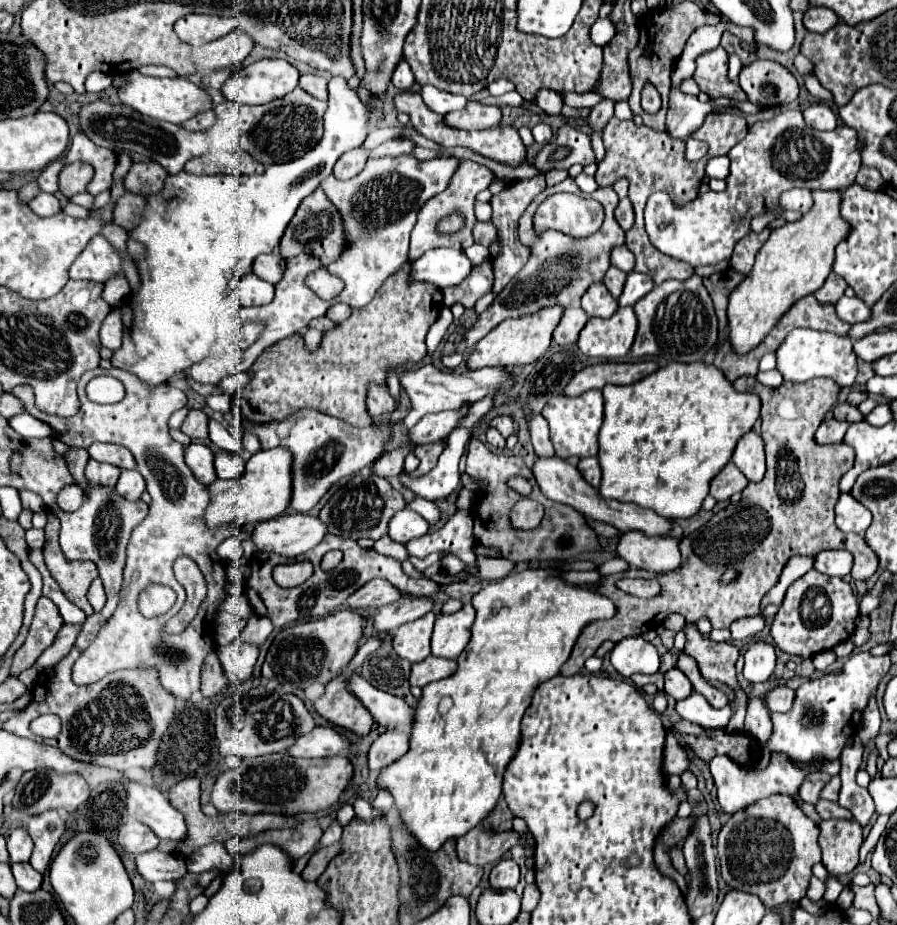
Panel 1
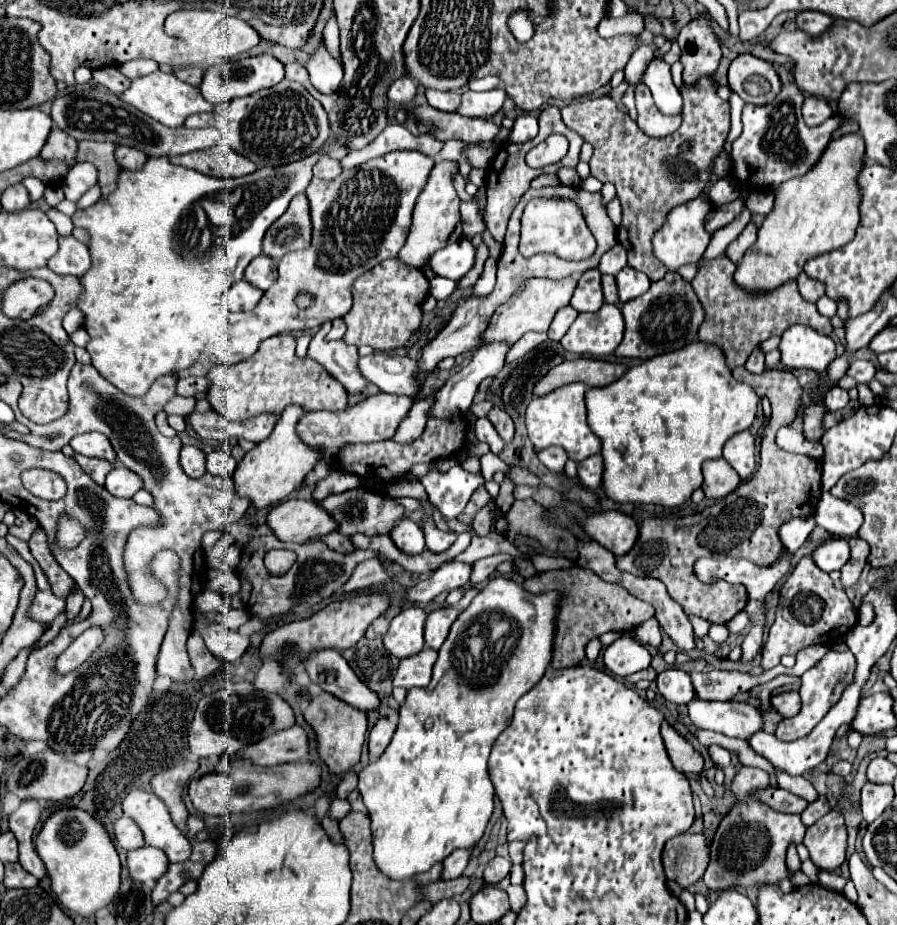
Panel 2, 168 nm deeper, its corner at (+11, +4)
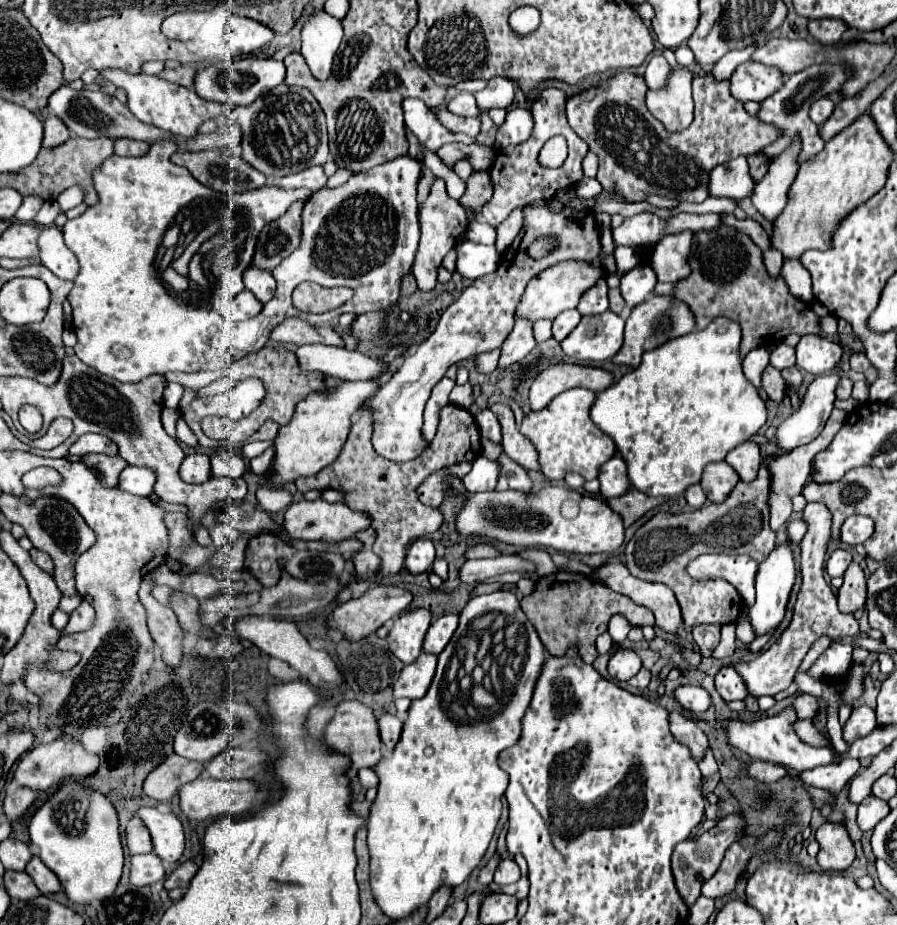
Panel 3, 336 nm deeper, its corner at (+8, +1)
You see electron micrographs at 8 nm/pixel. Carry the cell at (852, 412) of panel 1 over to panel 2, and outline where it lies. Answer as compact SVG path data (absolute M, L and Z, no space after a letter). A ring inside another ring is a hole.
M835 385L827 395L825 395L825 405L829 407L829 411L837 411L843 409L849 403L849 395L845 389L841 389L839 385Z

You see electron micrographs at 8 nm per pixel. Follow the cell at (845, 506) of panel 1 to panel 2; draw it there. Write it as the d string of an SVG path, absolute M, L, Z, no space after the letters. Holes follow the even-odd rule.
M831 493L821 495L813 515L817 525L829 531L833 537L851 539L863 525L863 513L859 511L859 507L843 499L833 499Z

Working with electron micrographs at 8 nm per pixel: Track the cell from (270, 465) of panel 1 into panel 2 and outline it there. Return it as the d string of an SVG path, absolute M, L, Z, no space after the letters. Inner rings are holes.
M287 405L281 413L273 433L249 451L235 471L235 485L239 495L247 495L255 507L269 507L283 501L295 487L299 487L305 475L323 459L325 451L303 443L297 435L297 423L305 409L299 405Z

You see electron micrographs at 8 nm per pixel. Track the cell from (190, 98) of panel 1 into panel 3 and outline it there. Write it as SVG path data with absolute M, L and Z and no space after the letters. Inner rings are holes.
M102 70L100 72L106 80L110 80L112 84L116 84L118 88L124 88L128 94L128 108L130 112L146 122L146 124L154 124L162 130L180 134L180 136L194 136L198 134L198 126L210 118L216 118L220 114L220 104L218 102L208 102L202 100L194 90L184 88L180 84L168 82L160 76L148 76L148 74L130 74L126 70Z

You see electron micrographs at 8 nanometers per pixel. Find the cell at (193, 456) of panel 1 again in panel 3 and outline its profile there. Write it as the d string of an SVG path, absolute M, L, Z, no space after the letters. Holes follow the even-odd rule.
M190 454L180 466L180 478L190 484L202 484L210 478L210 458L206 454Z

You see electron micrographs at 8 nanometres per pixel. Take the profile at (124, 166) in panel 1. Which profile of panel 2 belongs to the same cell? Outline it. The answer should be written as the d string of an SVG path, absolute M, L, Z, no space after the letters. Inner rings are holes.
M95 185L93 189L89 189L89 191L77 201L77 209L87 209L87 207L91 207L99 197L101 197L101 191L99 191L99 187Z

